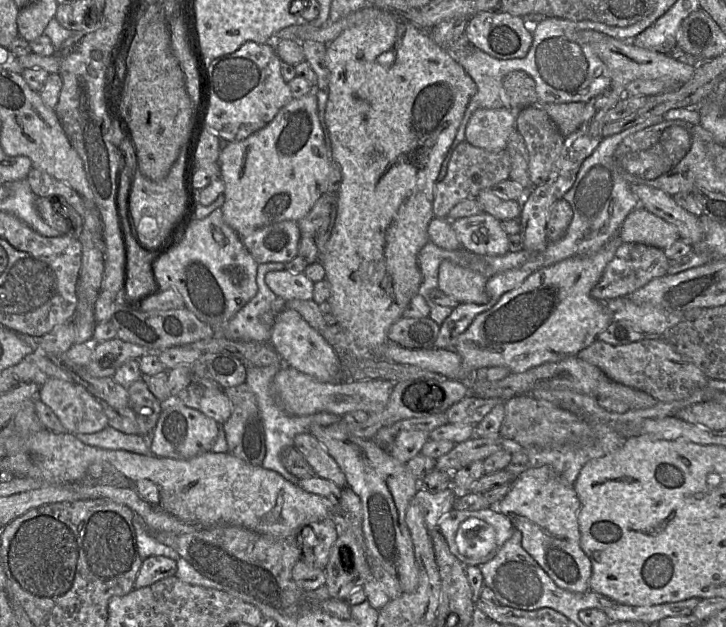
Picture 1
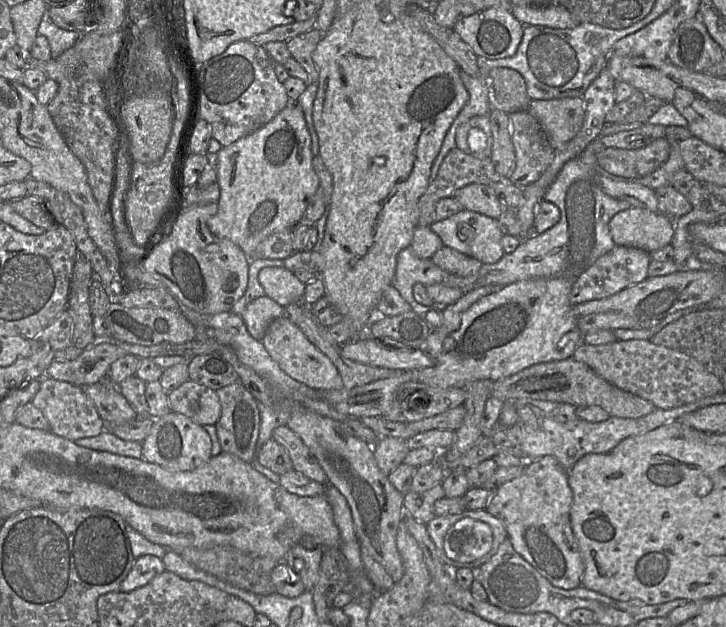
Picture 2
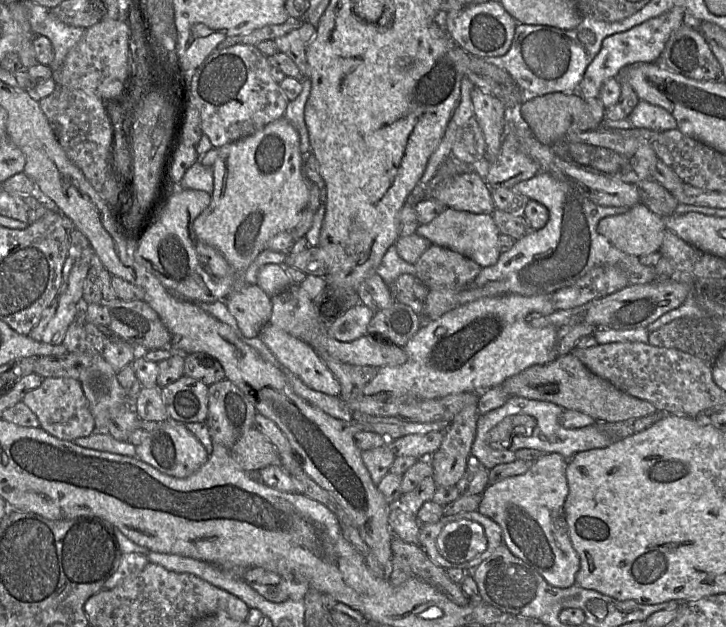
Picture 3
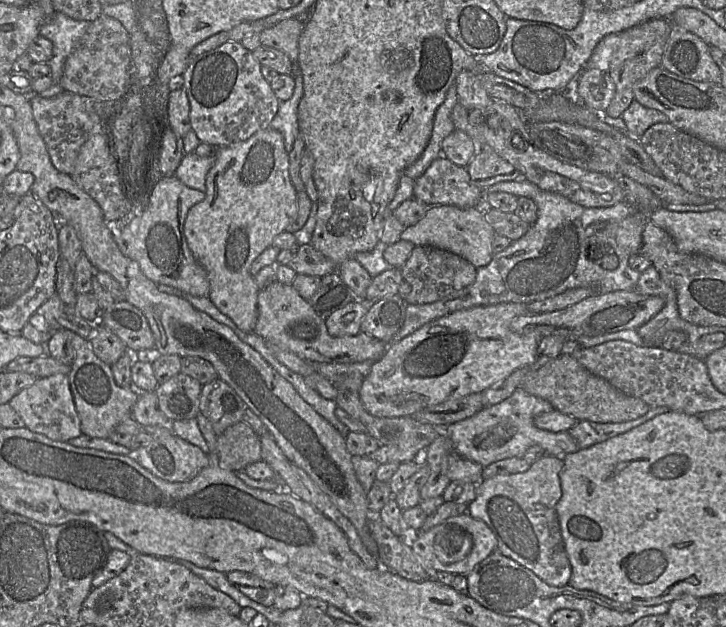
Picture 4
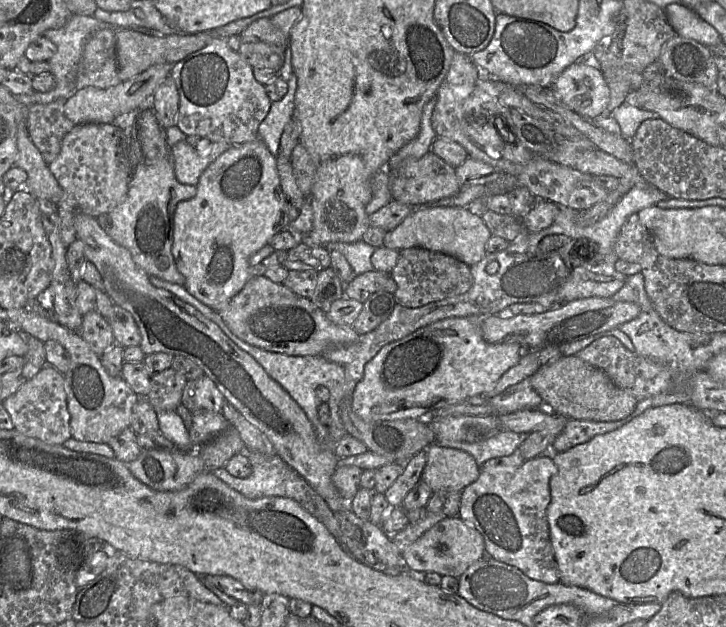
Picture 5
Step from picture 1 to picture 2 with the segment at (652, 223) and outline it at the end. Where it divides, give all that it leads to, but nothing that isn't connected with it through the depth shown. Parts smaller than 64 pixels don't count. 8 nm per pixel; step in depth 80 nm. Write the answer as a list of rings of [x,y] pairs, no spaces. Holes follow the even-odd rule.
[[[633,207],[614,215],[609,221],[609,229],[615,245],[635,247],[648,253],[671,245],[675,235],[671,218]]]

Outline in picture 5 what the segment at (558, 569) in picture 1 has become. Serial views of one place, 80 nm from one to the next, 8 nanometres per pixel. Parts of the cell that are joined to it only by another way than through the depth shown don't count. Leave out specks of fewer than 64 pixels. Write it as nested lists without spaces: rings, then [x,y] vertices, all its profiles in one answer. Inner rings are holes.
[[[546,456],[527,460],[519,467],[483,468],[481,466],[478,479],[461,491],[461,502],[457,515],[481,533],[487,556],[515,566],[528,577],[545,583],[560,581],[547,518],[547,509],[551,501],[549,484],[556,470],[552,457]]]

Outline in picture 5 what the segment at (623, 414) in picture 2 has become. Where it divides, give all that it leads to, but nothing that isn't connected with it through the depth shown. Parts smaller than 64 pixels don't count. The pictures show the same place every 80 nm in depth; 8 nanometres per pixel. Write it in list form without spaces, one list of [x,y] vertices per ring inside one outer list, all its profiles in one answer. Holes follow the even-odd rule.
[[[576,355],[562,356],[530,377],[532,388],[540,395],[552,413],[572,420],[613,422],[630,416],[639,400],[616,386],[601,370],[582,361]]]

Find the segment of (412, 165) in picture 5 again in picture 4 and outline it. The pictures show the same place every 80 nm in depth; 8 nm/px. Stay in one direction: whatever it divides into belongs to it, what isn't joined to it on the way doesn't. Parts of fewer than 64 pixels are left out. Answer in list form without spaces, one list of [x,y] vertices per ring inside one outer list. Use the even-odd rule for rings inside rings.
[[[442,156],[432,161],[426,171],[414,180],[412,199],[429,207],[475,208],[484,203],[483,189],[472,182],[467,168]]]

